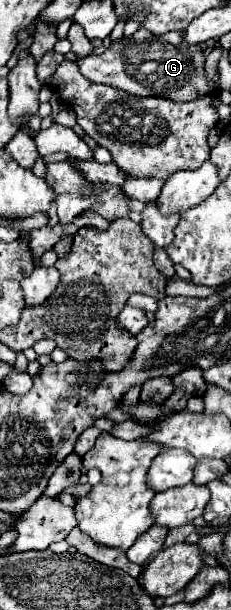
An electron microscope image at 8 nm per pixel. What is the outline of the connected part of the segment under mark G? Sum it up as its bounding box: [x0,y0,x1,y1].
[77,28,213,100]

